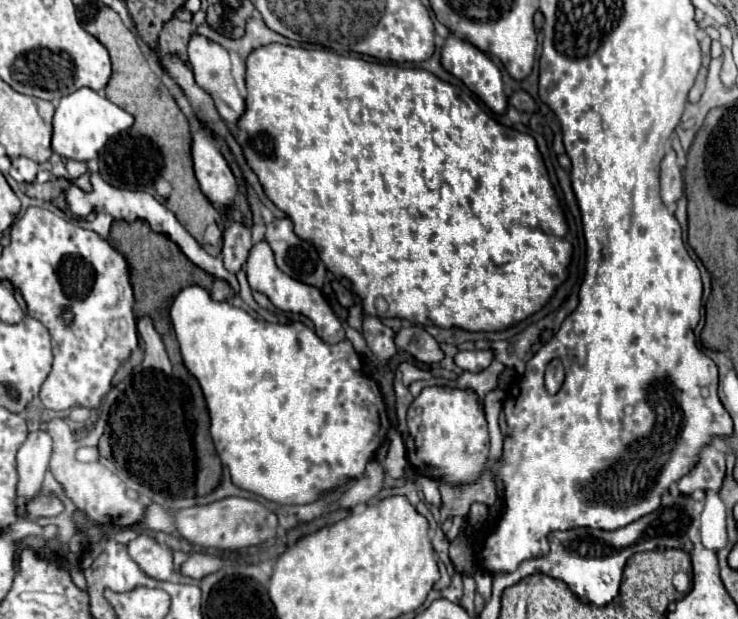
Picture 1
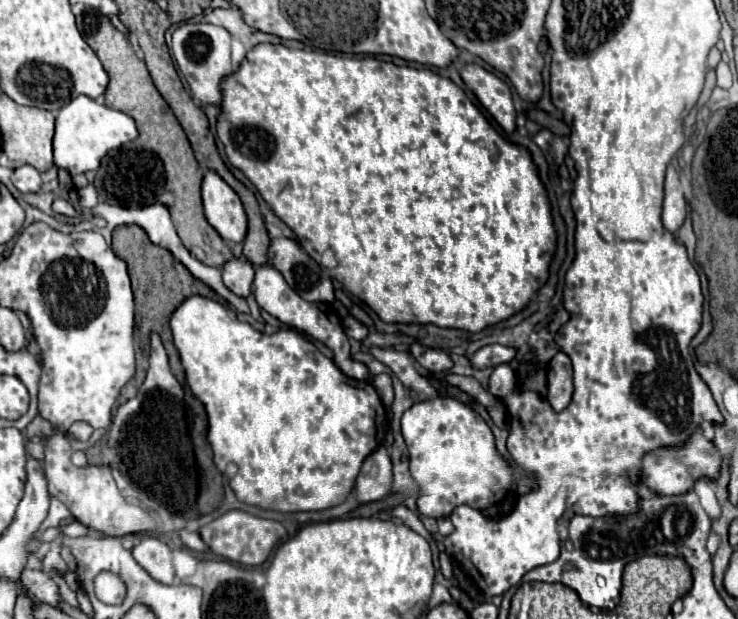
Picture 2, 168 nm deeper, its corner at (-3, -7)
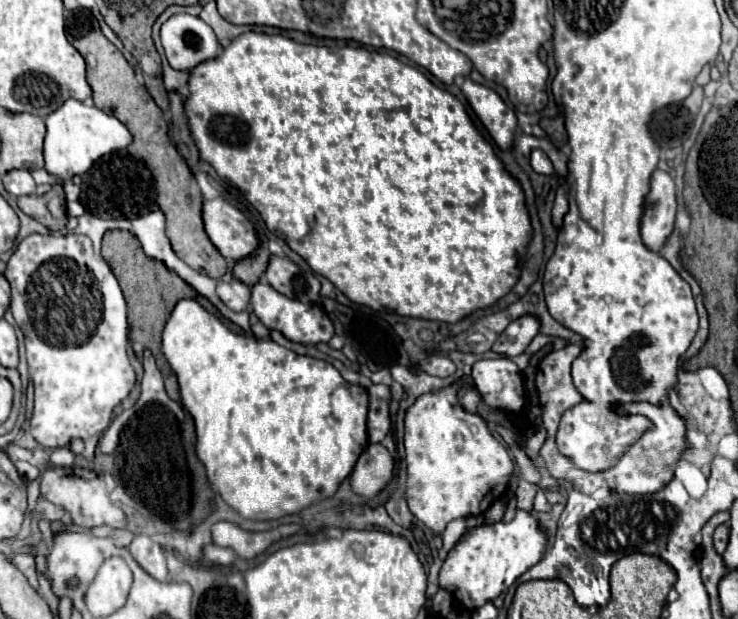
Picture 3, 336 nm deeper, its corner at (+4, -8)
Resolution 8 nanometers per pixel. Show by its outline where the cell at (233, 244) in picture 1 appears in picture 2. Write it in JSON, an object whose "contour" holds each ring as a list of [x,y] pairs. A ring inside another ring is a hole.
{"contour":[[[232,258],[222,268],[224,284],[238,296],[246,298],[254,280],[254,266],[246,258]]]}

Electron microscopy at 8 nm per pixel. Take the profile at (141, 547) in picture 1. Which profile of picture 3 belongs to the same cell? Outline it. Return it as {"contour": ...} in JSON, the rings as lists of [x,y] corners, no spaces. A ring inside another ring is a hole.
{"contour":[[[135,535],[135,539],[129,545],[129,551],[133,559],[157,581],[167,581],[167,565],[165,565],[165,553],[147,535]]]}

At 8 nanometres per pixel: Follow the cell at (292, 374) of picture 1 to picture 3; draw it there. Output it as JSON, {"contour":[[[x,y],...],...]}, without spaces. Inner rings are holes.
{"contour":[[[193,299],[175,305],[163,329],[163,355],[177,375],[181,403],[195,421],[195,451],[205,465],[207,481],[245,519],[279,519],[331,497],[369,445],[365,389],[351,391],[339,371],[325,361],[297,355],[275,341],[235,335]]]}

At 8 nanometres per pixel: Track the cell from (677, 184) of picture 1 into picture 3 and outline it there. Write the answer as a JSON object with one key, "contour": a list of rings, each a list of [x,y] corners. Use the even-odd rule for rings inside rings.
{"contour":[[[655,169],[649,181],[649,193],[643,203],[641,239],[647,249],[659,253],[667,237],[673,233],[675,223],[675,181],[669,173]]]}

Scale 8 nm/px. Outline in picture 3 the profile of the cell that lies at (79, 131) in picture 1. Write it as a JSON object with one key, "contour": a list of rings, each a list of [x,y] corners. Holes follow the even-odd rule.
{"contour":[[[77,99],[65,101],[45,119],[45,125],[45,169],[49,175],[63,181],[87,173],[93,161],[97,161],[101,155],[125,149],[133,141],[129,129],[117,117],[97,109],[95,105],[85,105]]]}

